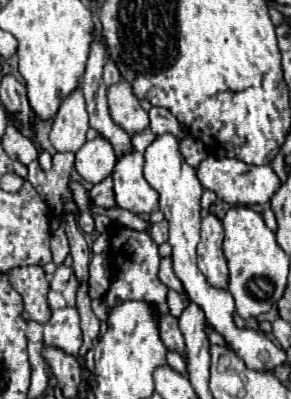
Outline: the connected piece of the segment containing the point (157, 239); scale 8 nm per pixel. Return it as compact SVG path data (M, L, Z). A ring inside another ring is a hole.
M168 221L154 223L154 225L152 225L152 229L150 229L150 237L154 239L154 243L162 245L162 243L168 239Z

